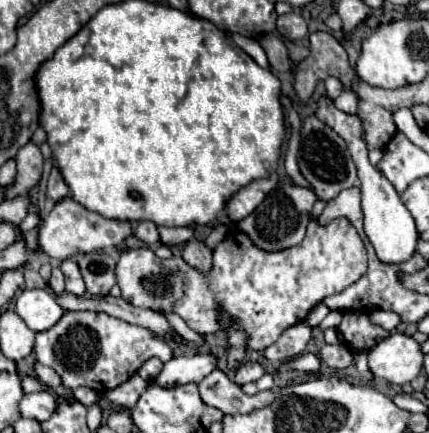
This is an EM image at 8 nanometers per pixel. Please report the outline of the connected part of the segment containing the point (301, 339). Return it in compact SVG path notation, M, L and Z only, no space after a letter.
M297 323L289 327L289 331L283 331L283 335L265 349L265 357L269 361L287 361L299 355L309 343L309 339L311 339L311 327L305 323Z

